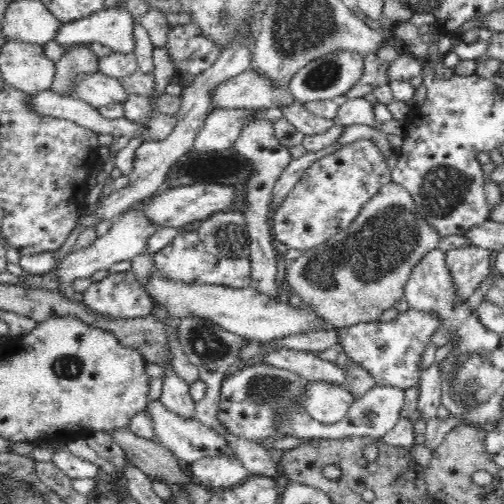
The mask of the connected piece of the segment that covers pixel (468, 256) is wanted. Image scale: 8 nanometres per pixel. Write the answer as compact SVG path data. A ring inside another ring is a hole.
M483 247L452 248L445 252L450 275L457 287L459 300L466 302L480 284L492 276L492 252Z

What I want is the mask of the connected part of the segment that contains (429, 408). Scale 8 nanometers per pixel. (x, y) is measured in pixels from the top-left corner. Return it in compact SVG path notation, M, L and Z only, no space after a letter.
M434 362L422 372L419 380L417 408L421 412L421 419L426 423L438 416L438 406L441 404L441 374L442 364Z

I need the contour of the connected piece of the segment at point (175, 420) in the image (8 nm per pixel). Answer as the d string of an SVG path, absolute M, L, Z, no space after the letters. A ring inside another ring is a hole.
M152 400L147 404L148 413L154 421L154 439L164 445L164 447L170 449L175 456L183 462L186 466L200 460L200 458L206 458L208 456L229 456L229 458L235 458L232 447L228 445L226 437L220 435L216 430L210 426L204 425L196 417L186 418L180 417L180 415L166 410L162 401Z

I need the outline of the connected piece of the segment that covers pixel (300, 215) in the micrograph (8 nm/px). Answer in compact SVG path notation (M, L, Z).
M362 138L342 145L304 171L273 216L273 237L288 249L306 253L349 228L364 204L390 181L391 170L384 154L372 140Z

